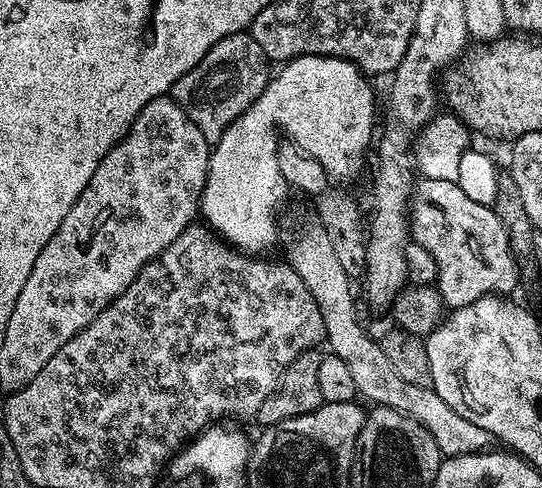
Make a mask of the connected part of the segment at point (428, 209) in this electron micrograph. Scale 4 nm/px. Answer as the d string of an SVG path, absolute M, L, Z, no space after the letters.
M423 178L416 183L415 190L411 193L409 236L414 243L425 246L425 250L433 254L439 275L437 281L439 296L448 309L454 310L461 306L469 306L486 296L511 294L507 292L513 291L519 284L521 264L513 254L507 228L501 222L498 212L492 205L473 202L456 182Z

